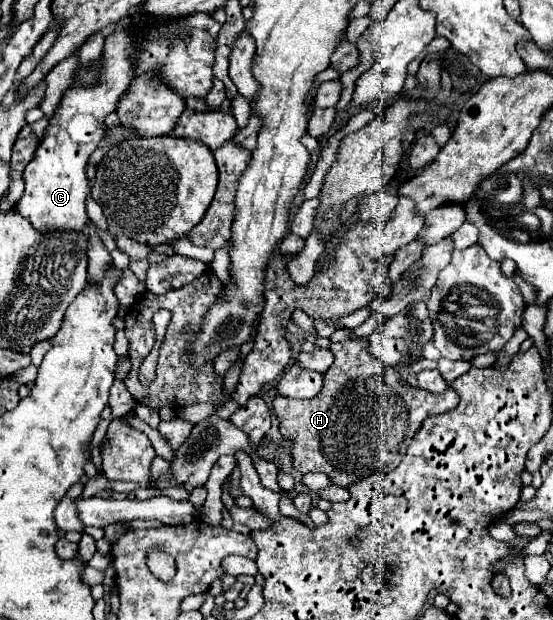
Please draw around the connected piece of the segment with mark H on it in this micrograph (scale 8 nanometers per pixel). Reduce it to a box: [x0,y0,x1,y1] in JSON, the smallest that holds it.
[272,338,460,488]

